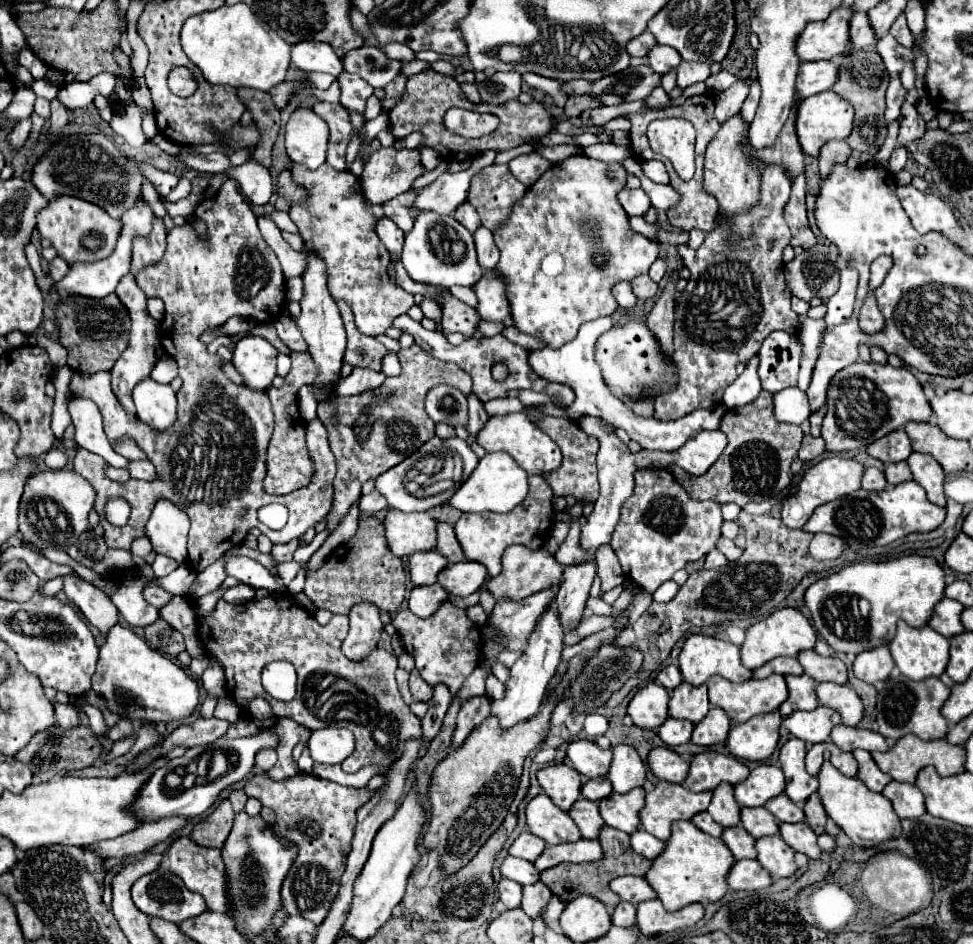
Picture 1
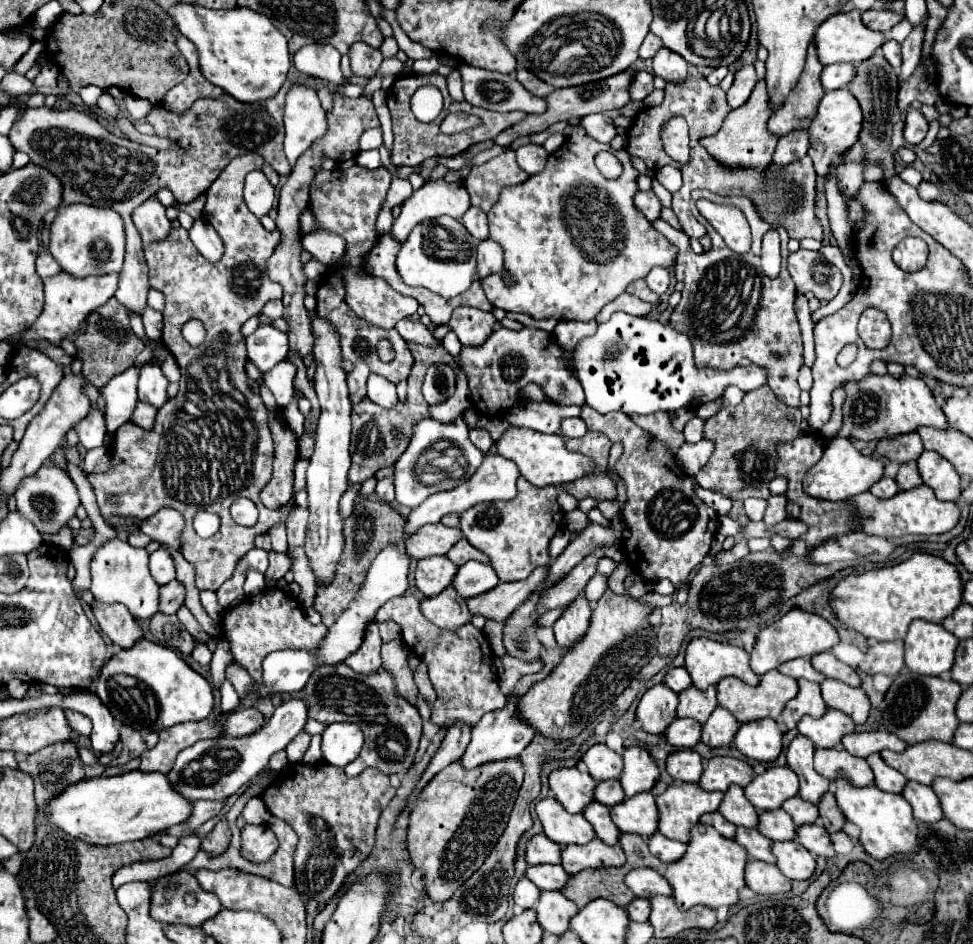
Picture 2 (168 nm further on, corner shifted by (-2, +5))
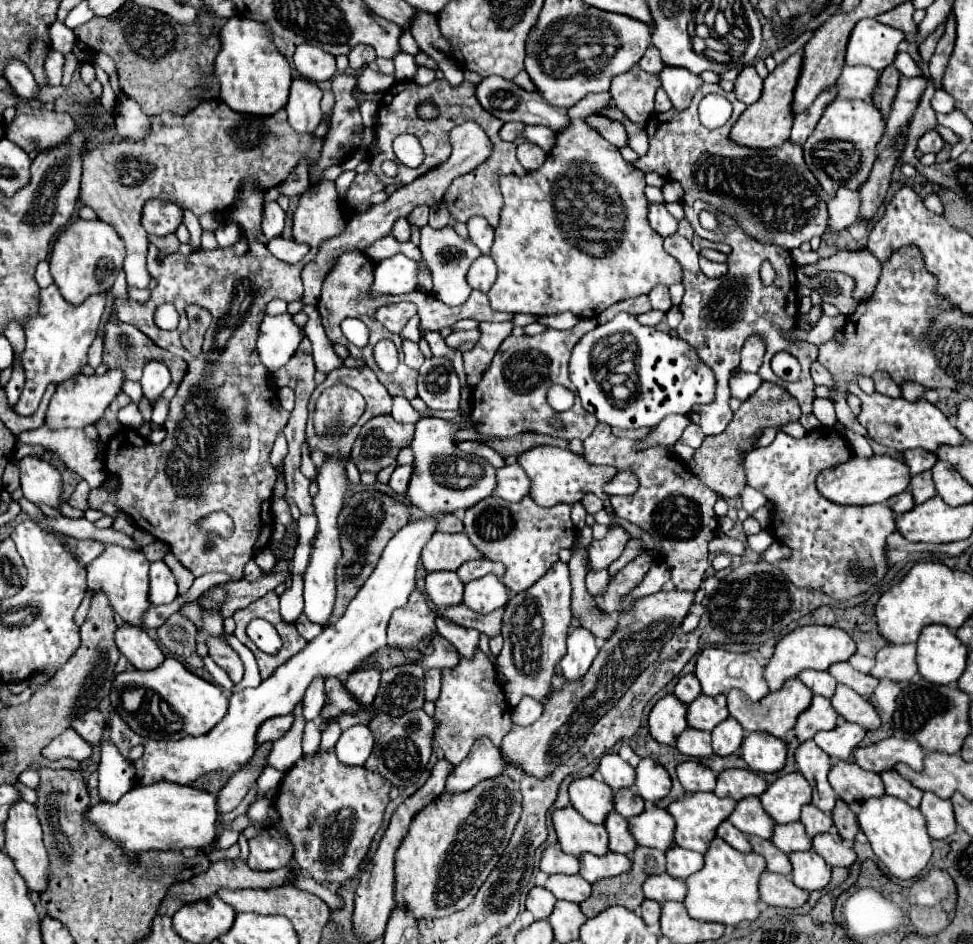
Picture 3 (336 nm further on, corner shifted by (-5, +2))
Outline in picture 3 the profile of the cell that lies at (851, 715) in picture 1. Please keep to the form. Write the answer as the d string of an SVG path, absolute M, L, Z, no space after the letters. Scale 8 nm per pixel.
M838 684L836 694L832 696L834 710L848 722L860 724L864 730L880 728L880 716L868 698L856 694L852 688Z

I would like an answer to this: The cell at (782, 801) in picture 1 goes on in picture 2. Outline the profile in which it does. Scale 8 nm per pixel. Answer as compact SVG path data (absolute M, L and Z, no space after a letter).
M791 797L789 801L785 801L785 805L781 805L795 821L795 825L805 825L805 823L815 823L819 813L817 813L817 807L803 801L801 797Z

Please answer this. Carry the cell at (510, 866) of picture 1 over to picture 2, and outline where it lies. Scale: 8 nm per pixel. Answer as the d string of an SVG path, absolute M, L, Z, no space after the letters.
M533 865L533 867L527 867L525 877L533 881L539 889L557 891L565 885L569 875L563 871L561 865Z

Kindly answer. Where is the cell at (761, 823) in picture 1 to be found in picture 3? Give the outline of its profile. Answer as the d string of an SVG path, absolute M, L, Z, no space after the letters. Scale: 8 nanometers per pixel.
M792 822L792 824L776 824L772 842L776 848L780 848L786 854L792 852L804 852L812 848L812 838L806 834L802 822Z

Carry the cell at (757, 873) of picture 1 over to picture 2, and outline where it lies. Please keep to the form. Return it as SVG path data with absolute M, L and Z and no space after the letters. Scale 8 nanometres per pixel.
M763 861L747 863L745 881L747 881L747 887L759 895L787 893L791 889L791 881L777 869L777 865L763 863Z

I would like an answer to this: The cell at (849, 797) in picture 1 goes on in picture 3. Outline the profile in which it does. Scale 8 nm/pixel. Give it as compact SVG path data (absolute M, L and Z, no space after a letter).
M884 796L884 798L870 798L862 802L858 822L862 832L868 836L874 854L884 862L896 878L916 878L928 864L932 856L932 838L928 836L924 816L918 808L908 806L900 798Z

